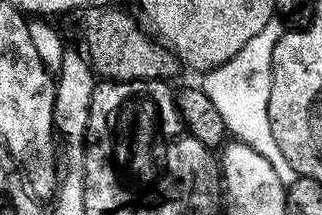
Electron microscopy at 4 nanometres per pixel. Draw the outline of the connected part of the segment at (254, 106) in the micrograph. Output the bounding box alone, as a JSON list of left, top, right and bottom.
[202,17,298,187]

